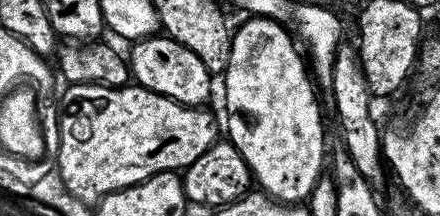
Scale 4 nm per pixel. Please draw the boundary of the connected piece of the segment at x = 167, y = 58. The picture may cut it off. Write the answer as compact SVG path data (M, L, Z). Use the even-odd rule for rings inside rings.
M166 36L143 38L130 47L130 77L147 90L173 99L182 106L202 107L211 98L213 76L201 64L197 52L189 52L185 44Z

